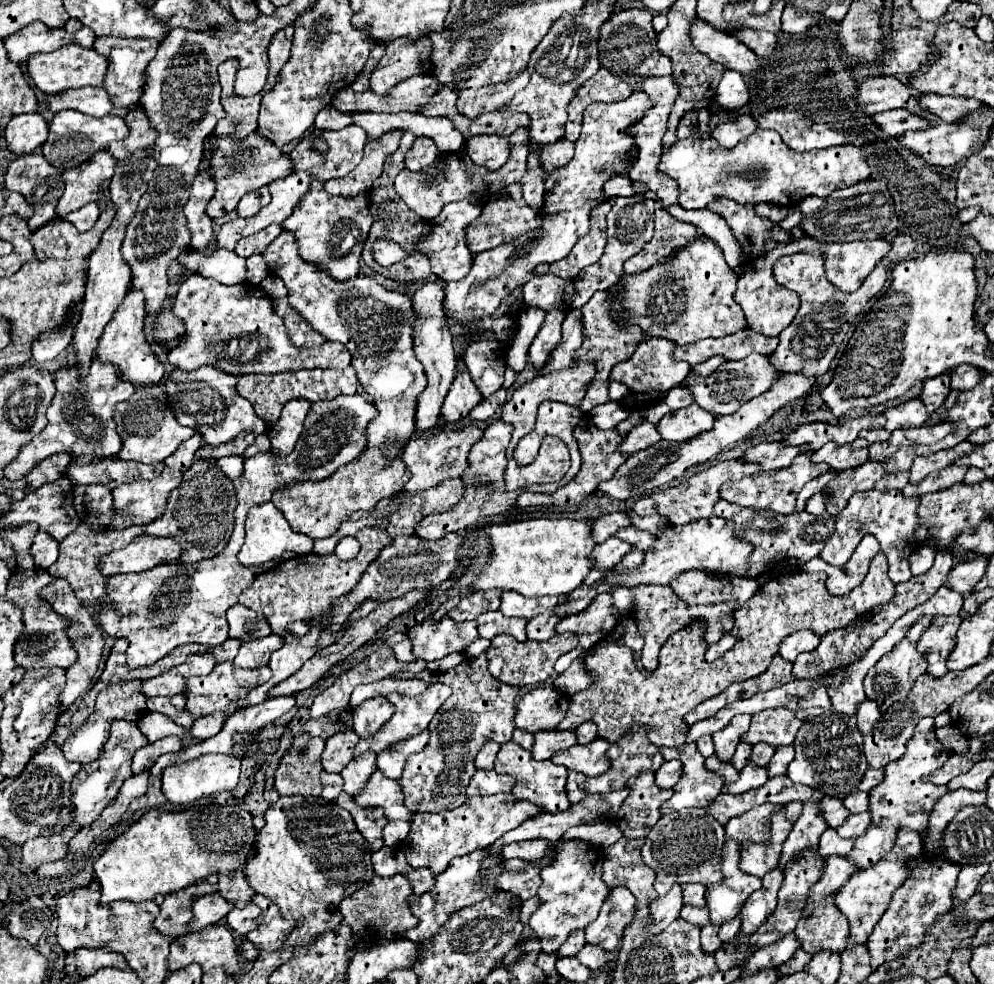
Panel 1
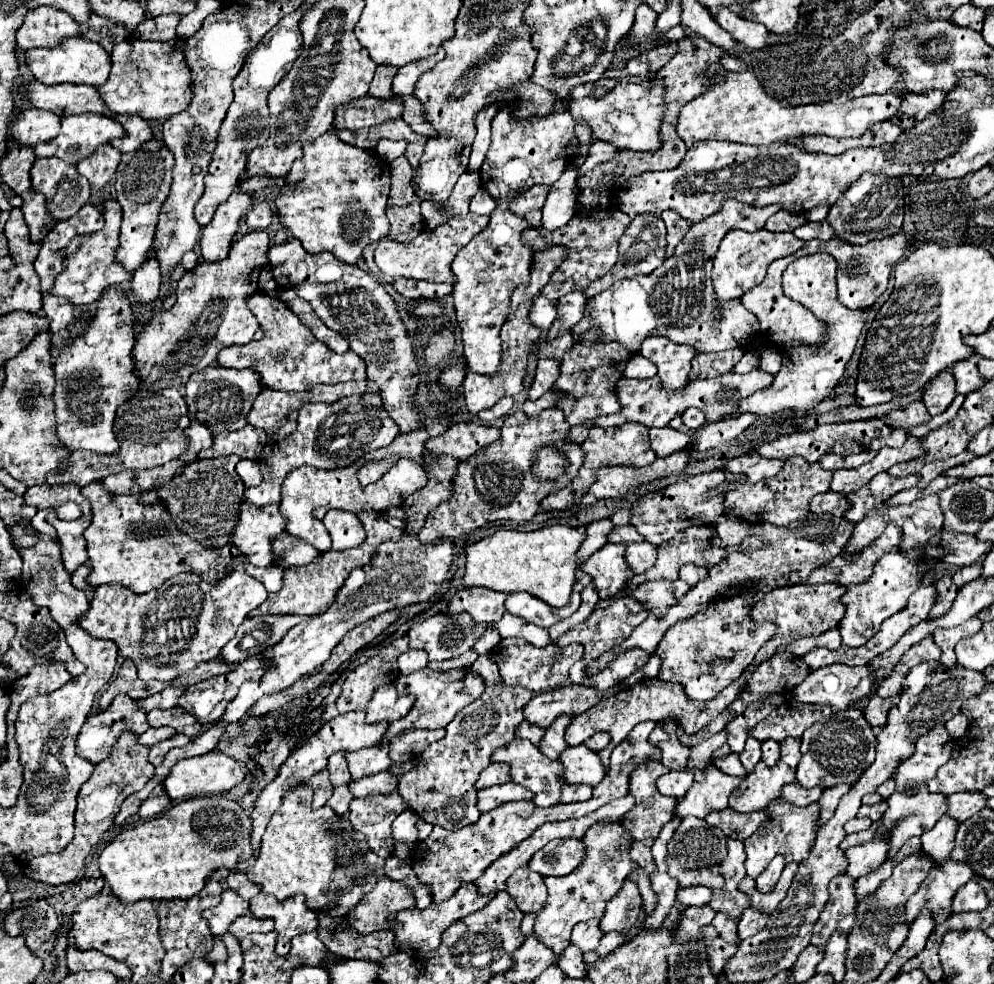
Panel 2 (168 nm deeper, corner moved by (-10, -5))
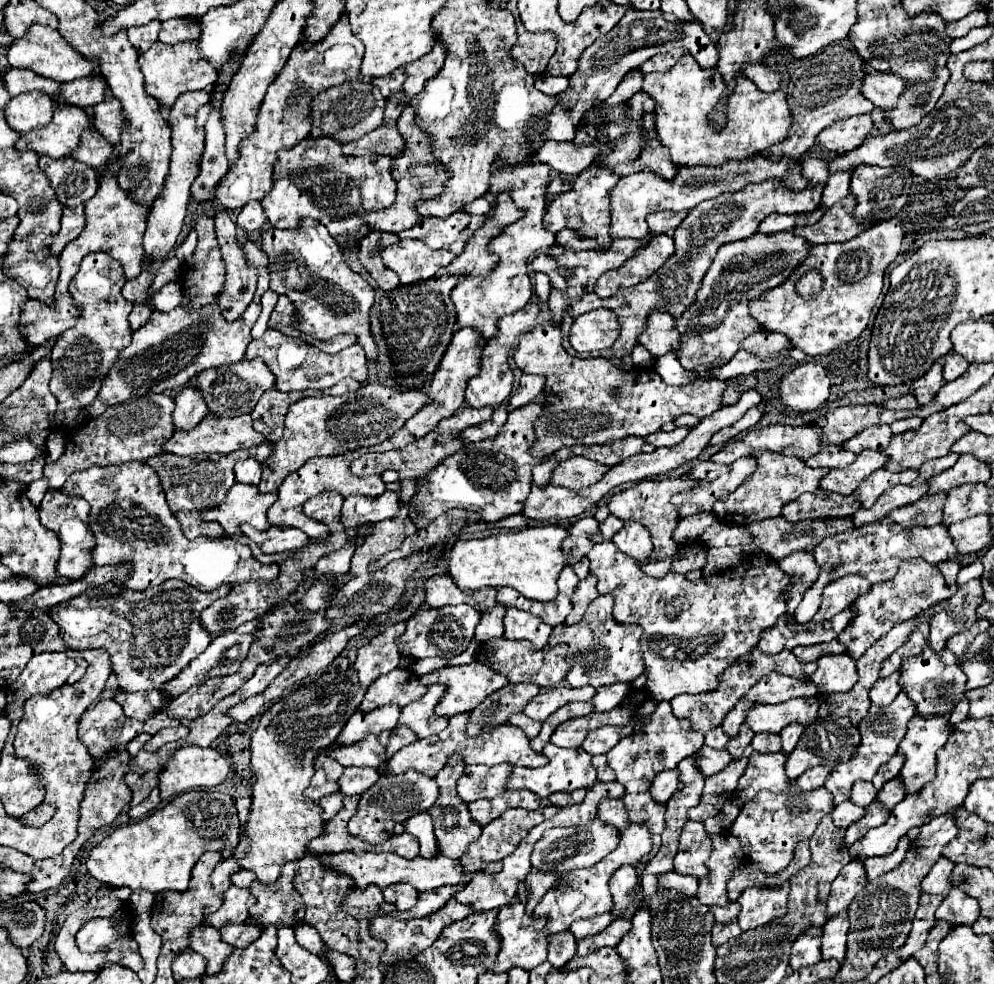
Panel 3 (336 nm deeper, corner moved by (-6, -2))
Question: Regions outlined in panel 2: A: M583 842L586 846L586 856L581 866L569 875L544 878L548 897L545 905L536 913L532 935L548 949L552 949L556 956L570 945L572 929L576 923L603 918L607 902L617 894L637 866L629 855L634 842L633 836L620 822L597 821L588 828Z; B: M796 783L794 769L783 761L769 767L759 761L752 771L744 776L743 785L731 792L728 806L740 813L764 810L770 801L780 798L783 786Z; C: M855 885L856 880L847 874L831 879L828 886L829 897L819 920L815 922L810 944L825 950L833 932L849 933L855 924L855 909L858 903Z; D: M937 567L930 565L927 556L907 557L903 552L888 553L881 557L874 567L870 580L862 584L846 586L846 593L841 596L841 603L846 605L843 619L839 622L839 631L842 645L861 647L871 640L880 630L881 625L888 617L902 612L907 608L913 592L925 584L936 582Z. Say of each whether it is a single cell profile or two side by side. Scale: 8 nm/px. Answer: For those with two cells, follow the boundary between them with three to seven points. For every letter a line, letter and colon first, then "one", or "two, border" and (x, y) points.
A: one
B: one
C: one
D: one

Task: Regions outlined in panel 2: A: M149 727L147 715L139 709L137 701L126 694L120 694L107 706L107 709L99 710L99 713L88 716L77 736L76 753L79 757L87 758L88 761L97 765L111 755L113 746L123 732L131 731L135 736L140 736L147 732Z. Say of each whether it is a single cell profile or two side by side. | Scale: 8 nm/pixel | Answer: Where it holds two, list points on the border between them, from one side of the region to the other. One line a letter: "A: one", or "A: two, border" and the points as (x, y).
A: one

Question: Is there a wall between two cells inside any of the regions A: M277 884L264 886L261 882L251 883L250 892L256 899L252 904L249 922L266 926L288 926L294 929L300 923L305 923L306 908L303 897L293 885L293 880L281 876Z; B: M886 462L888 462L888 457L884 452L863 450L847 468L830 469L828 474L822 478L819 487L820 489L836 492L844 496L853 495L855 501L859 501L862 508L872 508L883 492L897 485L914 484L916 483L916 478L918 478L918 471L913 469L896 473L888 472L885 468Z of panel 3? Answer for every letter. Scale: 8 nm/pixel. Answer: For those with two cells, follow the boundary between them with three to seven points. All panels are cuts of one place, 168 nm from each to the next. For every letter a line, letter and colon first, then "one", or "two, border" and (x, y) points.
A: one
B: two, border (884, 467), (876, 469), (867, 476), (852, 494)

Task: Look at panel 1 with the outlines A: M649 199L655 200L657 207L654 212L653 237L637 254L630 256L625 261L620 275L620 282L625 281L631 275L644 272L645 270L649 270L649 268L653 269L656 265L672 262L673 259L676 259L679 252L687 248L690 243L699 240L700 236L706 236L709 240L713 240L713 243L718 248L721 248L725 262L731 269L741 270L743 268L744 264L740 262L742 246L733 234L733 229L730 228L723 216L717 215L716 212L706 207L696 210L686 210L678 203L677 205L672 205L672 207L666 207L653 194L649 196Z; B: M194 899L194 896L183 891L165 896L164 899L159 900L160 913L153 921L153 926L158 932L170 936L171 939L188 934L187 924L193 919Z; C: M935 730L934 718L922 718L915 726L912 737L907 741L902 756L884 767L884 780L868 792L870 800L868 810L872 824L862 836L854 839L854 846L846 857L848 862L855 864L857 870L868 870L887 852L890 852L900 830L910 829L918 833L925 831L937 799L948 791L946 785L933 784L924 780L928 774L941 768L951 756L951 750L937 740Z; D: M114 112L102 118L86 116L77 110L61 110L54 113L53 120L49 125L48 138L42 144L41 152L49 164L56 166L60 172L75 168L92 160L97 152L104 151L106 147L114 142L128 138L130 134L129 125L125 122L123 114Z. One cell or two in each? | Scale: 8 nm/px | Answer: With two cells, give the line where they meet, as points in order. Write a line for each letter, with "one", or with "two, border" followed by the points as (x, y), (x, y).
A: two, border (657, 208), (659, 206), (663, 207), (680, 221), (692, 223), (702, 235)
B: one
C: one
D: one

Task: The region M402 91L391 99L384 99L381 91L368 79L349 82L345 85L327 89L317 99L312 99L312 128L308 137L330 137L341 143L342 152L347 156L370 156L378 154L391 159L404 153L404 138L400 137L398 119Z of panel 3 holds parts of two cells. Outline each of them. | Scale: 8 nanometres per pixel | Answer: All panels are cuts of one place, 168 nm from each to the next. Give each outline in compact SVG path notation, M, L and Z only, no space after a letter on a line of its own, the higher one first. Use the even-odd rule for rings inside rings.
M368 79L349 82L327 89L317 99L312 99L312 128L308 137L330 137L339 143L352 142L375 130L381 123L386 108L386 99Z
M399 91L391 99L386 99L382 123L375 130L352 142L341 143L343 154L347 156L378 154L394 159L404 153L404 138L400 137L398 129L398 119L401 115L399 103L402 95L402 91Z

